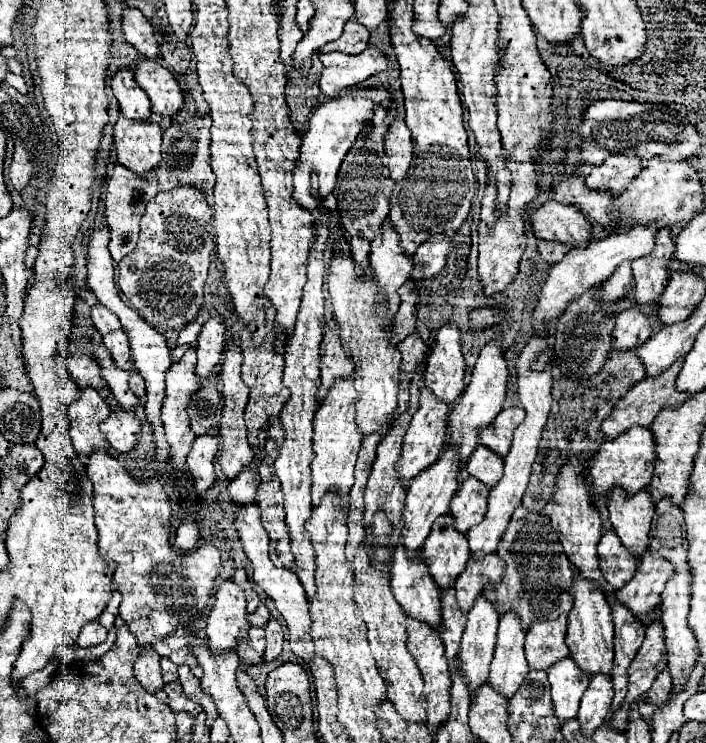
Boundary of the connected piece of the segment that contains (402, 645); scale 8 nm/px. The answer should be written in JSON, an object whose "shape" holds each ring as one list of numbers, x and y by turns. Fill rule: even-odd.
{"shape":[[364,550,354,554,354,600,362,612,362,620,368,626,368,642,372,648,372,656,380,668,380,674,388,686,388,700,396,706,398,714,408,724,426,724,426,706,424,706,424,680,420,678,420,670,412,654,408,654,406,646,406,616,396,602,390,580,388,580,388,562,392,560,392,550,376,550,374,562,370,562]]}

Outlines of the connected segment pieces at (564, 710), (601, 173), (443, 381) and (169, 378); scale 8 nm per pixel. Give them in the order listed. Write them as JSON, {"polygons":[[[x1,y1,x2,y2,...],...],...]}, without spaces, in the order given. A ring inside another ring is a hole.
{"polygons":[[[564,658,548,668,548,682,552,688,554,712,560,722,574,718,580,708,580,698,586,692,590,678,572,662,572,658]],[[610,156,602,166,592,166,586,184,594,190,612,190,612,194,622,194,640,170,642,158,638,156]],[[444,324,436,330,436,344,432,346,424,380,426,386,444,402,452,404,464,390,464,354,460,344,460,328]],[[190,346,190,348,186,350,186,354,182,356,182,360,176,362,176,364,172,364,170,370,166,372,166,398,164,398,164,408,162,408,162,422,164,422,164,430,166,430,166,440,168,440,168,444,172,446,172,464,174,464,174,468,176,468,178,472,184,472,186,476,190,476,188,470,186,470,186,456,188,456,188,450,192,448,194,438,196,438,196,434,194,434,192,428,190,428,188,406,190,406,192,394,200,388,200,378,194,374,194,366,196,366,196,354,194,354,194,346]]]}

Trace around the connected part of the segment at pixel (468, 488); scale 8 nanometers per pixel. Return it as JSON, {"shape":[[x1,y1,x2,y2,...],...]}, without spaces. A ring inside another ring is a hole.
{"shape":[[466,476,454,494,450,502,450,512,456,520,456,530,462,530,464,534,482,522,486,514,486,498,490,488,484,486,480,480]]}

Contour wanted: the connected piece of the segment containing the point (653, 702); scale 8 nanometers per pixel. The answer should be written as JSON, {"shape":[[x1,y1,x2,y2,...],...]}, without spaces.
{"shape":[[668,670,660,672,658,678,654,680,652,688,642,696,642,700,638,700,638,706,640,706,640,714,650,720,650,716,660,708,664,706,664,702,670,698,670,692,672,692,672,678,668,674]]}

